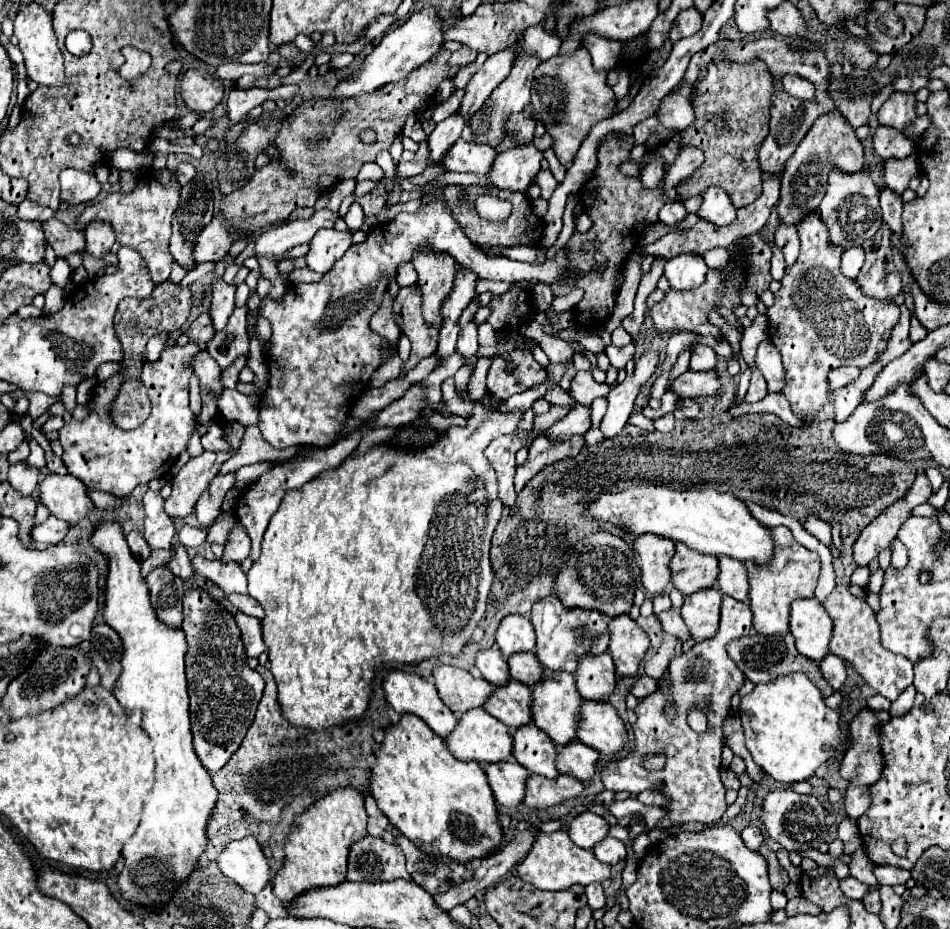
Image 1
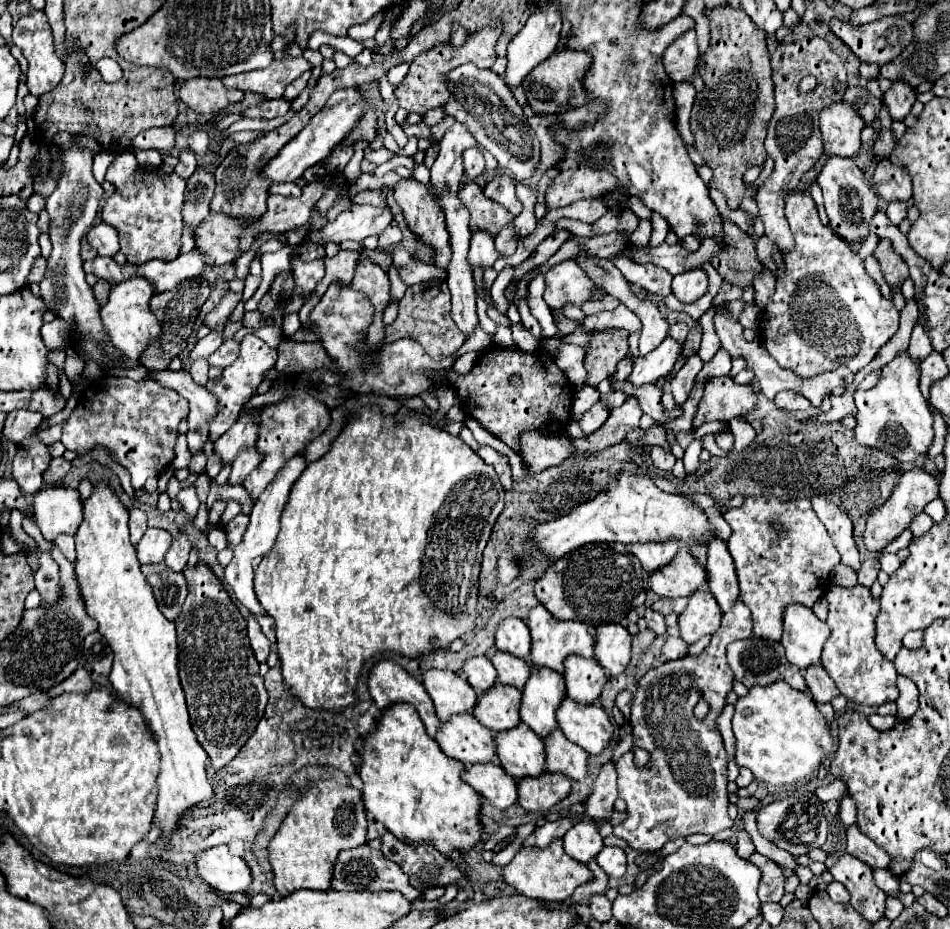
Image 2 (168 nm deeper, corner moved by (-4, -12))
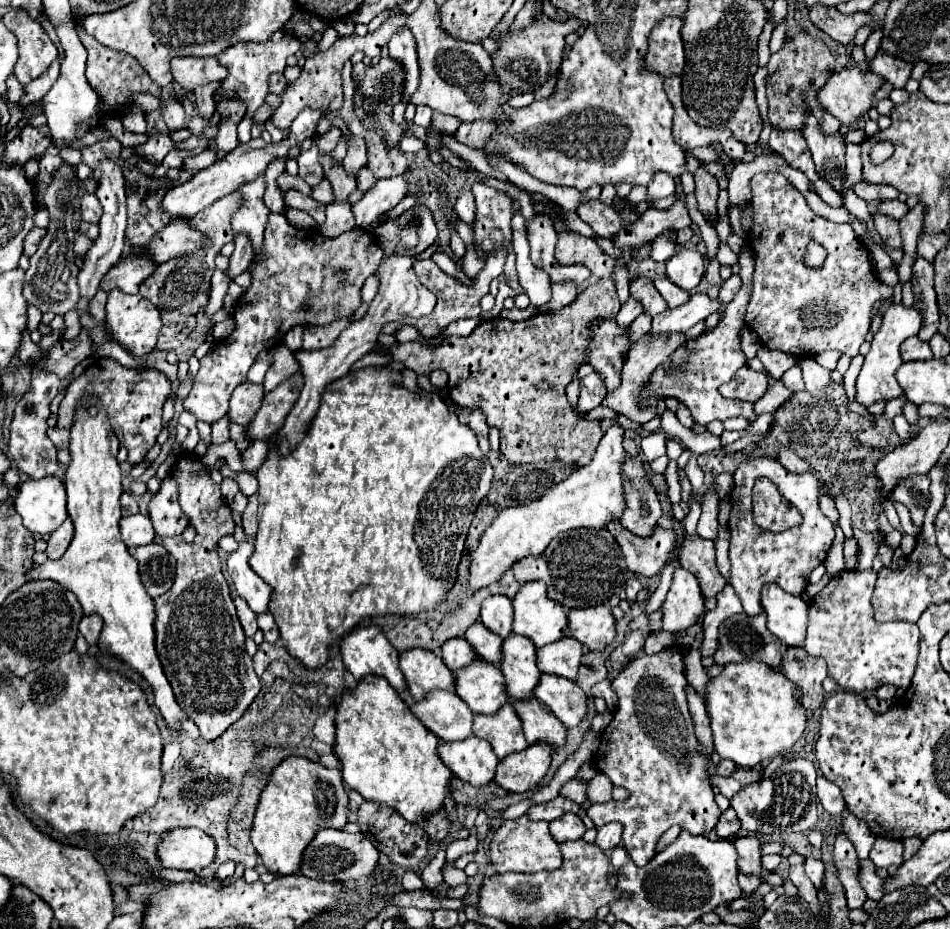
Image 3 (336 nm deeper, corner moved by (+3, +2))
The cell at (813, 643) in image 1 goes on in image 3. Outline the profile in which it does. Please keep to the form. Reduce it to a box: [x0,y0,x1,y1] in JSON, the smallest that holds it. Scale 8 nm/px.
[762,583,808,647]

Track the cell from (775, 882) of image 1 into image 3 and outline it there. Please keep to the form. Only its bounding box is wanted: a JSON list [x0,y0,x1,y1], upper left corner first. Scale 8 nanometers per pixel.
[734,837,782,885]

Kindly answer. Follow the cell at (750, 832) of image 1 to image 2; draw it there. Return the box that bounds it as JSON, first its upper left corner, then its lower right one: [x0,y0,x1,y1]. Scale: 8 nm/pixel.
[735,831,755,859]

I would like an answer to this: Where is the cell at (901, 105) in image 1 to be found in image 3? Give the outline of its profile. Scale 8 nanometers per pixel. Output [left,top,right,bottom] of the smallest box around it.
[872,49,912,89]

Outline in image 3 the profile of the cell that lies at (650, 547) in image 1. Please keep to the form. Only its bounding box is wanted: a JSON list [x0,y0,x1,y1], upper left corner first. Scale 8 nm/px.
[620,457,662,537]

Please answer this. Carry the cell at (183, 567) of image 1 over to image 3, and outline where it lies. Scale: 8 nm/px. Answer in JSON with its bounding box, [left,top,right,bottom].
[148,475,188,537]

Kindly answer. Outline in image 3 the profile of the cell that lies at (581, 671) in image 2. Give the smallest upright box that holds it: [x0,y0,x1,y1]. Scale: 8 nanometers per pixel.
[538,637,582,679]

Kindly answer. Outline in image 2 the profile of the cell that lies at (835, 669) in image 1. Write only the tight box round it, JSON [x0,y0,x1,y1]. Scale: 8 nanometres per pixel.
[805,665,839,703]

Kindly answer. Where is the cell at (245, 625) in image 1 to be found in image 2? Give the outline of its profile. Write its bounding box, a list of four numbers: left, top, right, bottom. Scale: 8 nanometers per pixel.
[247,615,271,663]

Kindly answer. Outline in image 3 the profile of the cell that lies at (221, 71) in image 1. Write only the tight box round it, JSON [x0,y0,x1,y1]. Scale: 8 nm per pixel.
[218,31,302,143]

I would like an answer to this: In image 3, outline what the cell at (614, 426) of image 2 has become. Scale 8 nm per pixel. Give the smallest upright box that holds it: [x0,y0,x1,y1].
[604,333,686,425]

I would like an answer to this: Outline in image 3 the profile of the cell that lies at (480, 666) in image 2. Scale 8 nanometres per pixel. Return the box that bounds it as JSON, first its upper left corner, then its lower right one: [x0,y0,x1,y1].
[442,639,476,673]

